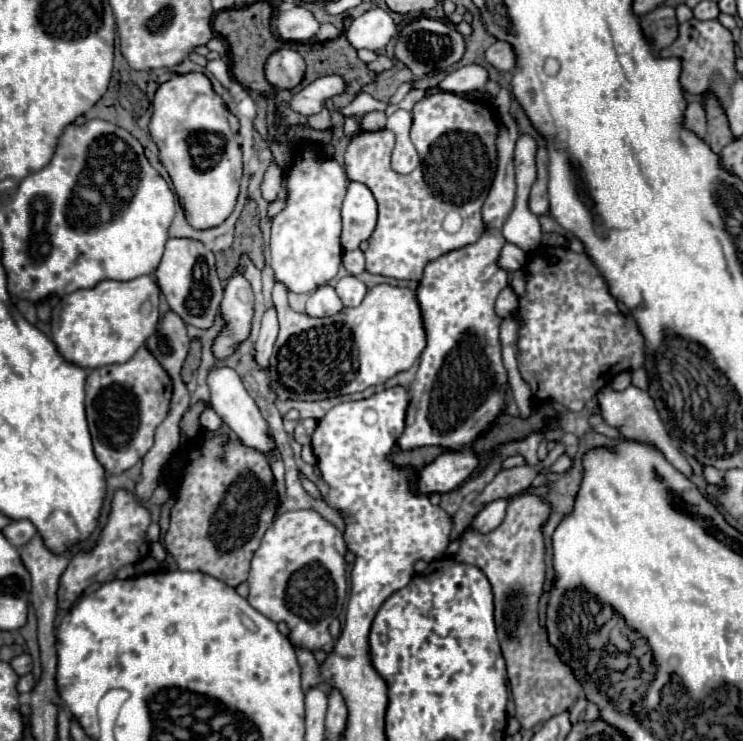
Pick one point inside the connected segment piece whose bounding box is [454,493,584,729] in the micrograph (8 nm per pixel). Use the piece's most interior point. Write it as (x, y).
(513, 557)

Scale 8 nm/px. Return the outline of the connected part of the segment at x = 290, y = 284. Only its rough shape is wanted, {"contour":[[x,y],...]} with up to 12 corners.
{"contour":[[316,147],[288,171],[272,269],[294,293],[338,275],[348,177]]}

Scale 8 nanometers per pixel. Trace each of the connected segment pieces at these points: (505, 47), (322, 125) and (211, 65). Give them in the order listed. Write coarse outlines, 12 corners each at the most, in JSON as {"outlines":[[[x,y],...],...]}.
{"outlines":[[[496,41],[486,59],[500,71],[514,69],[514,49]],[[328,109],[310,115],[308,125],[318,131],[332,127]],[[222,59],[208,61],[206,69],[228,87],[230,73]]]}

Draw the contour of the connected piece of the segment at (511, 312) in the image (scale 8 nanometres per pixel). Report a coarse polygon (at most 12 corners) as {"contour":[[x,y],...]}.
{"contour":[[506,287],[496,301],[496,313],[506,319],[518,313],[518,297]]}

